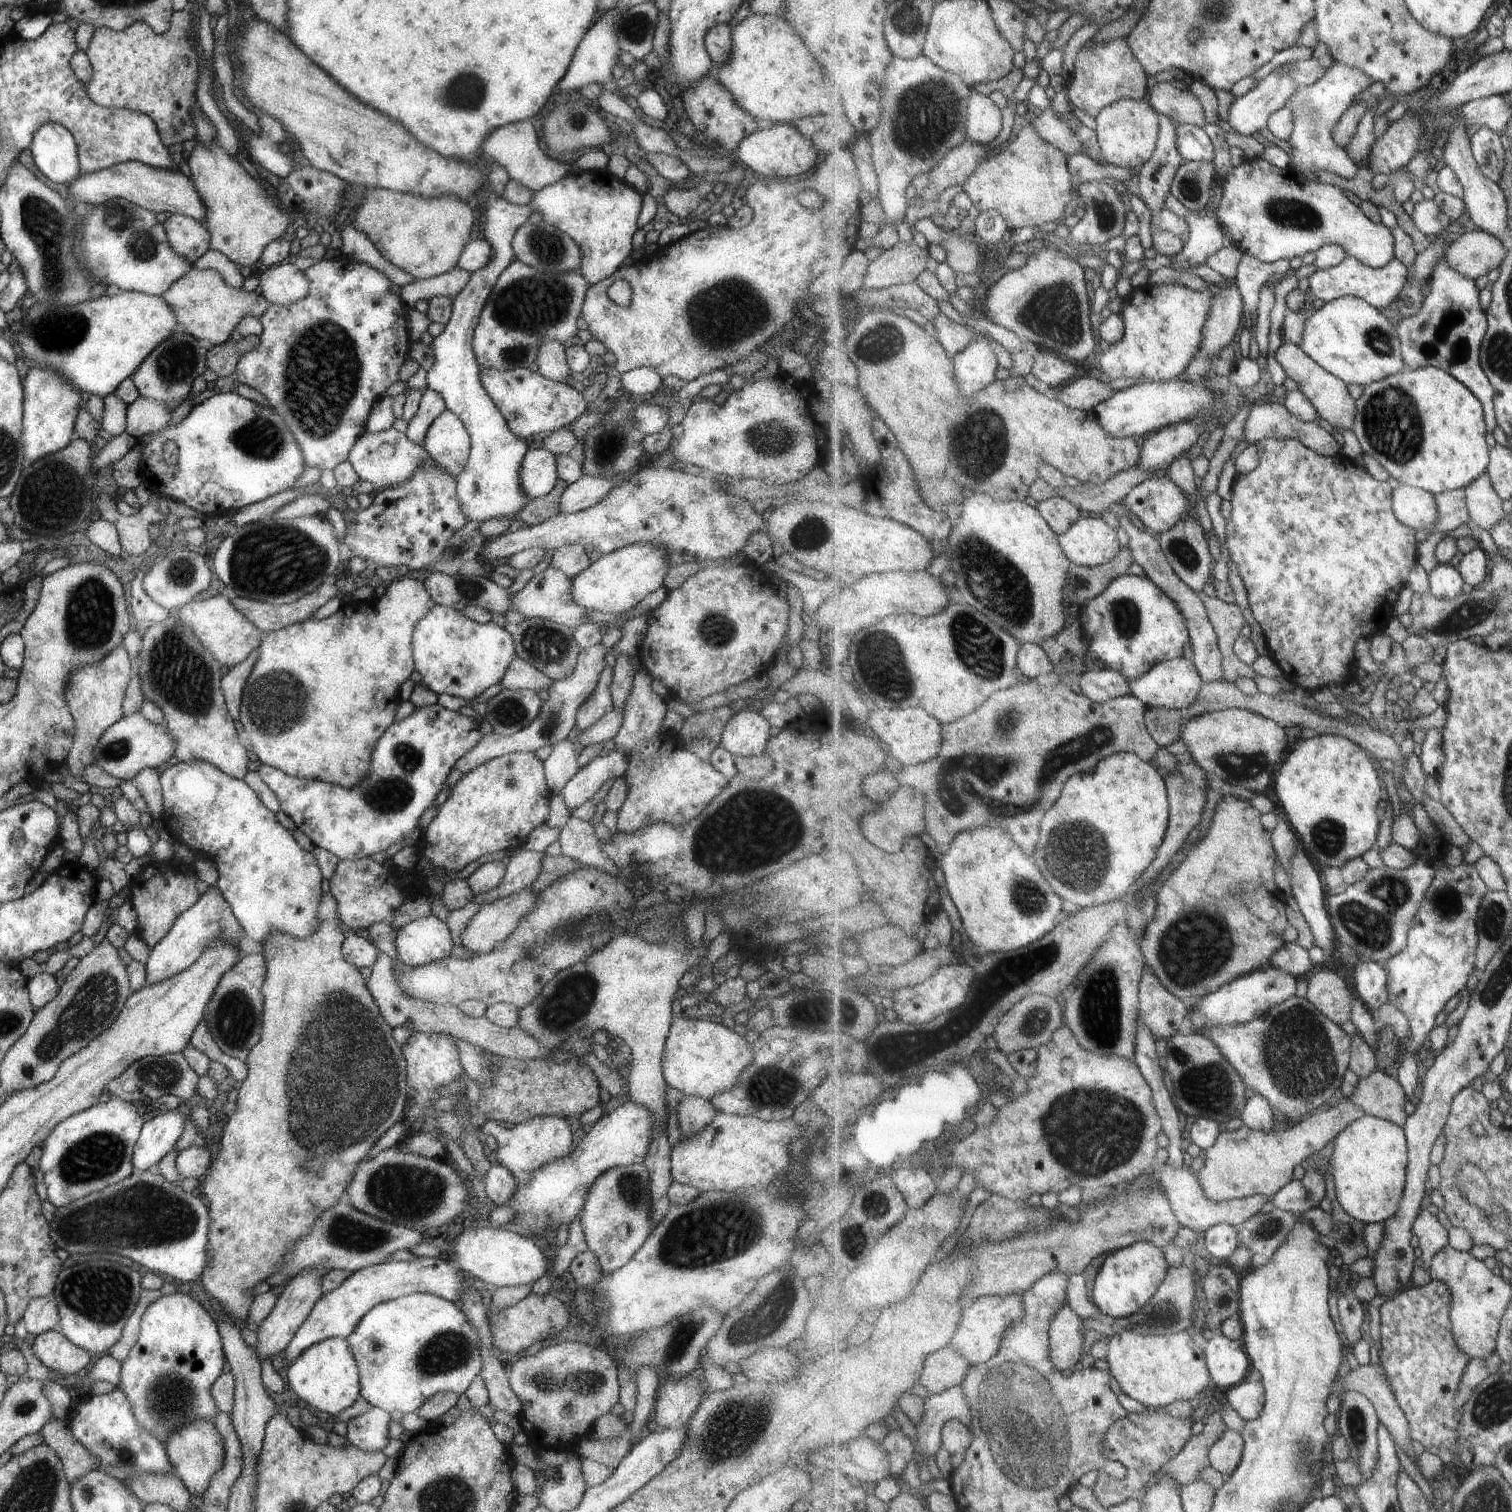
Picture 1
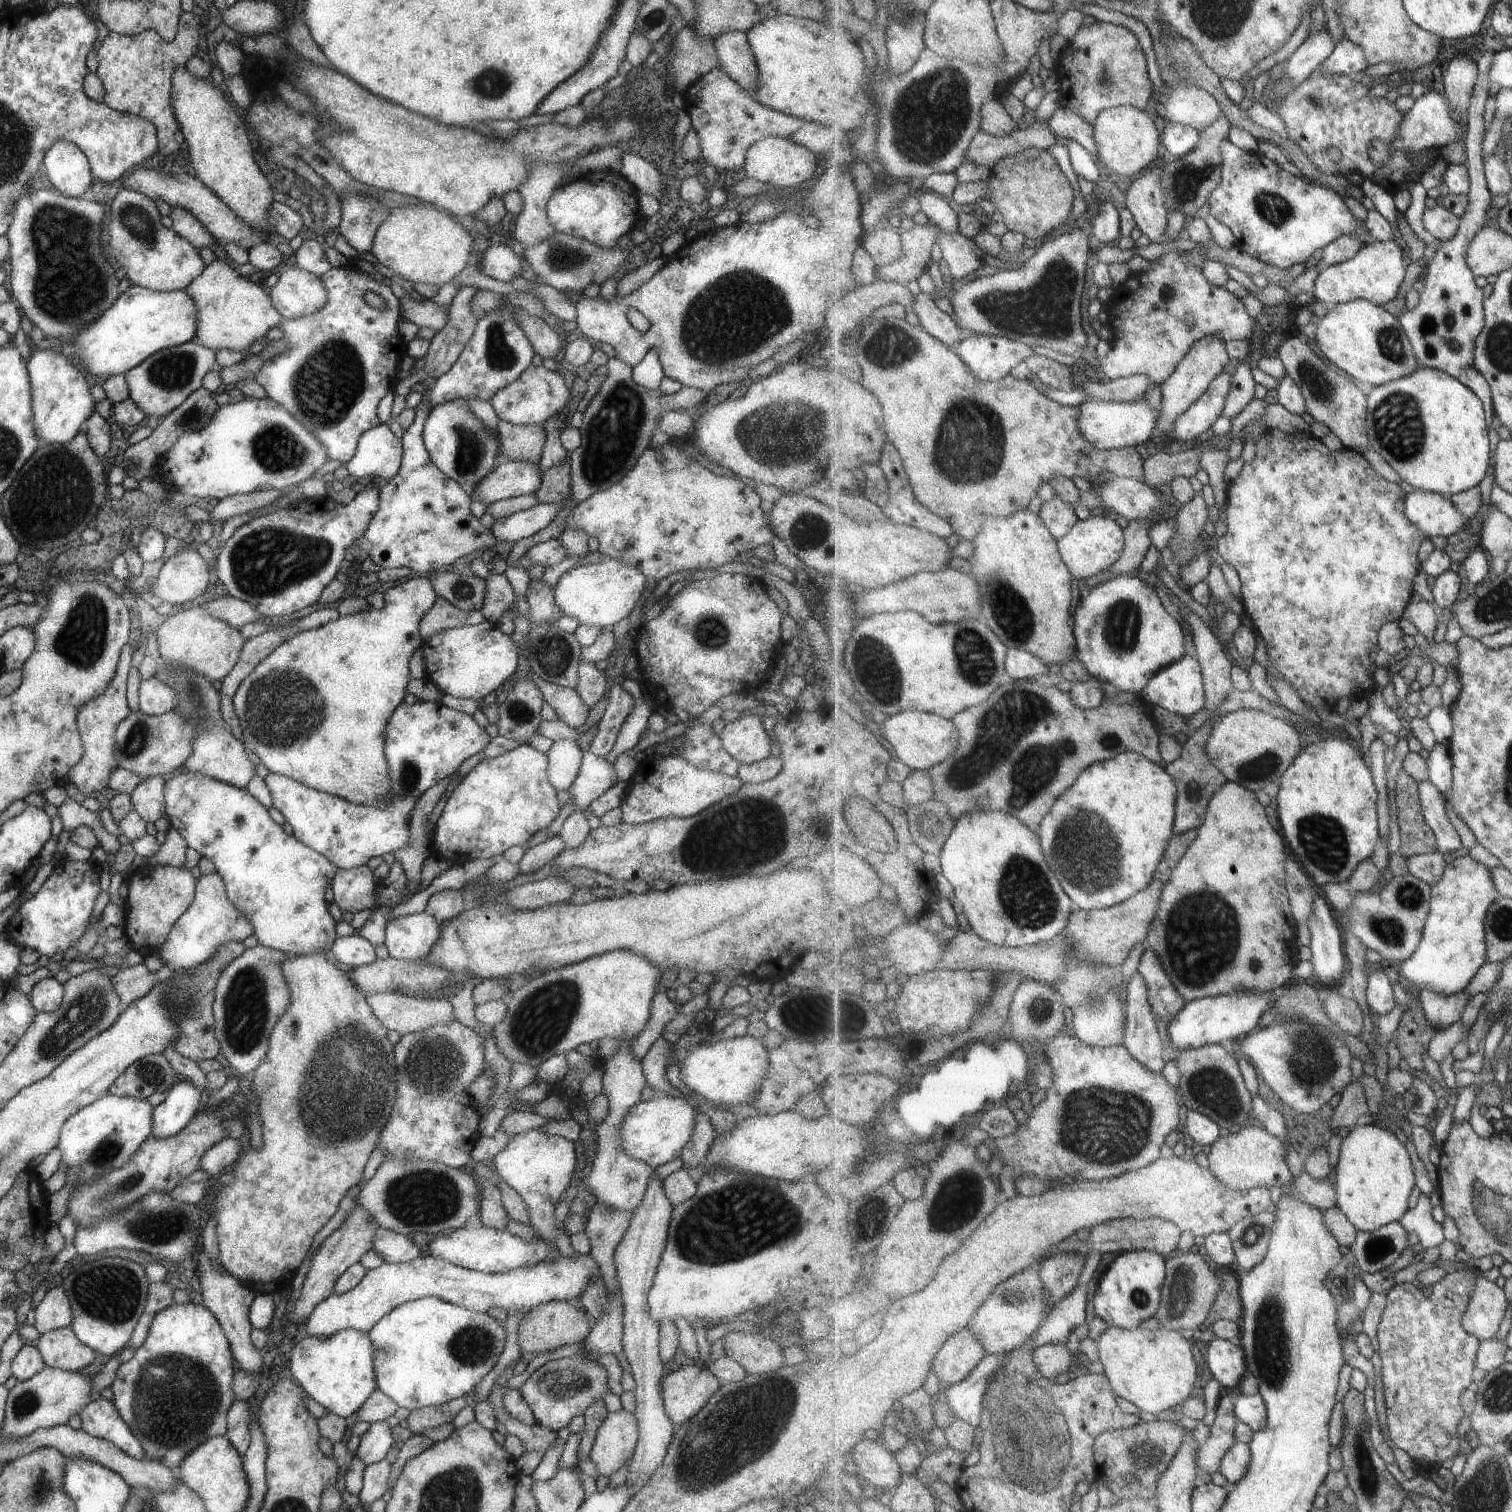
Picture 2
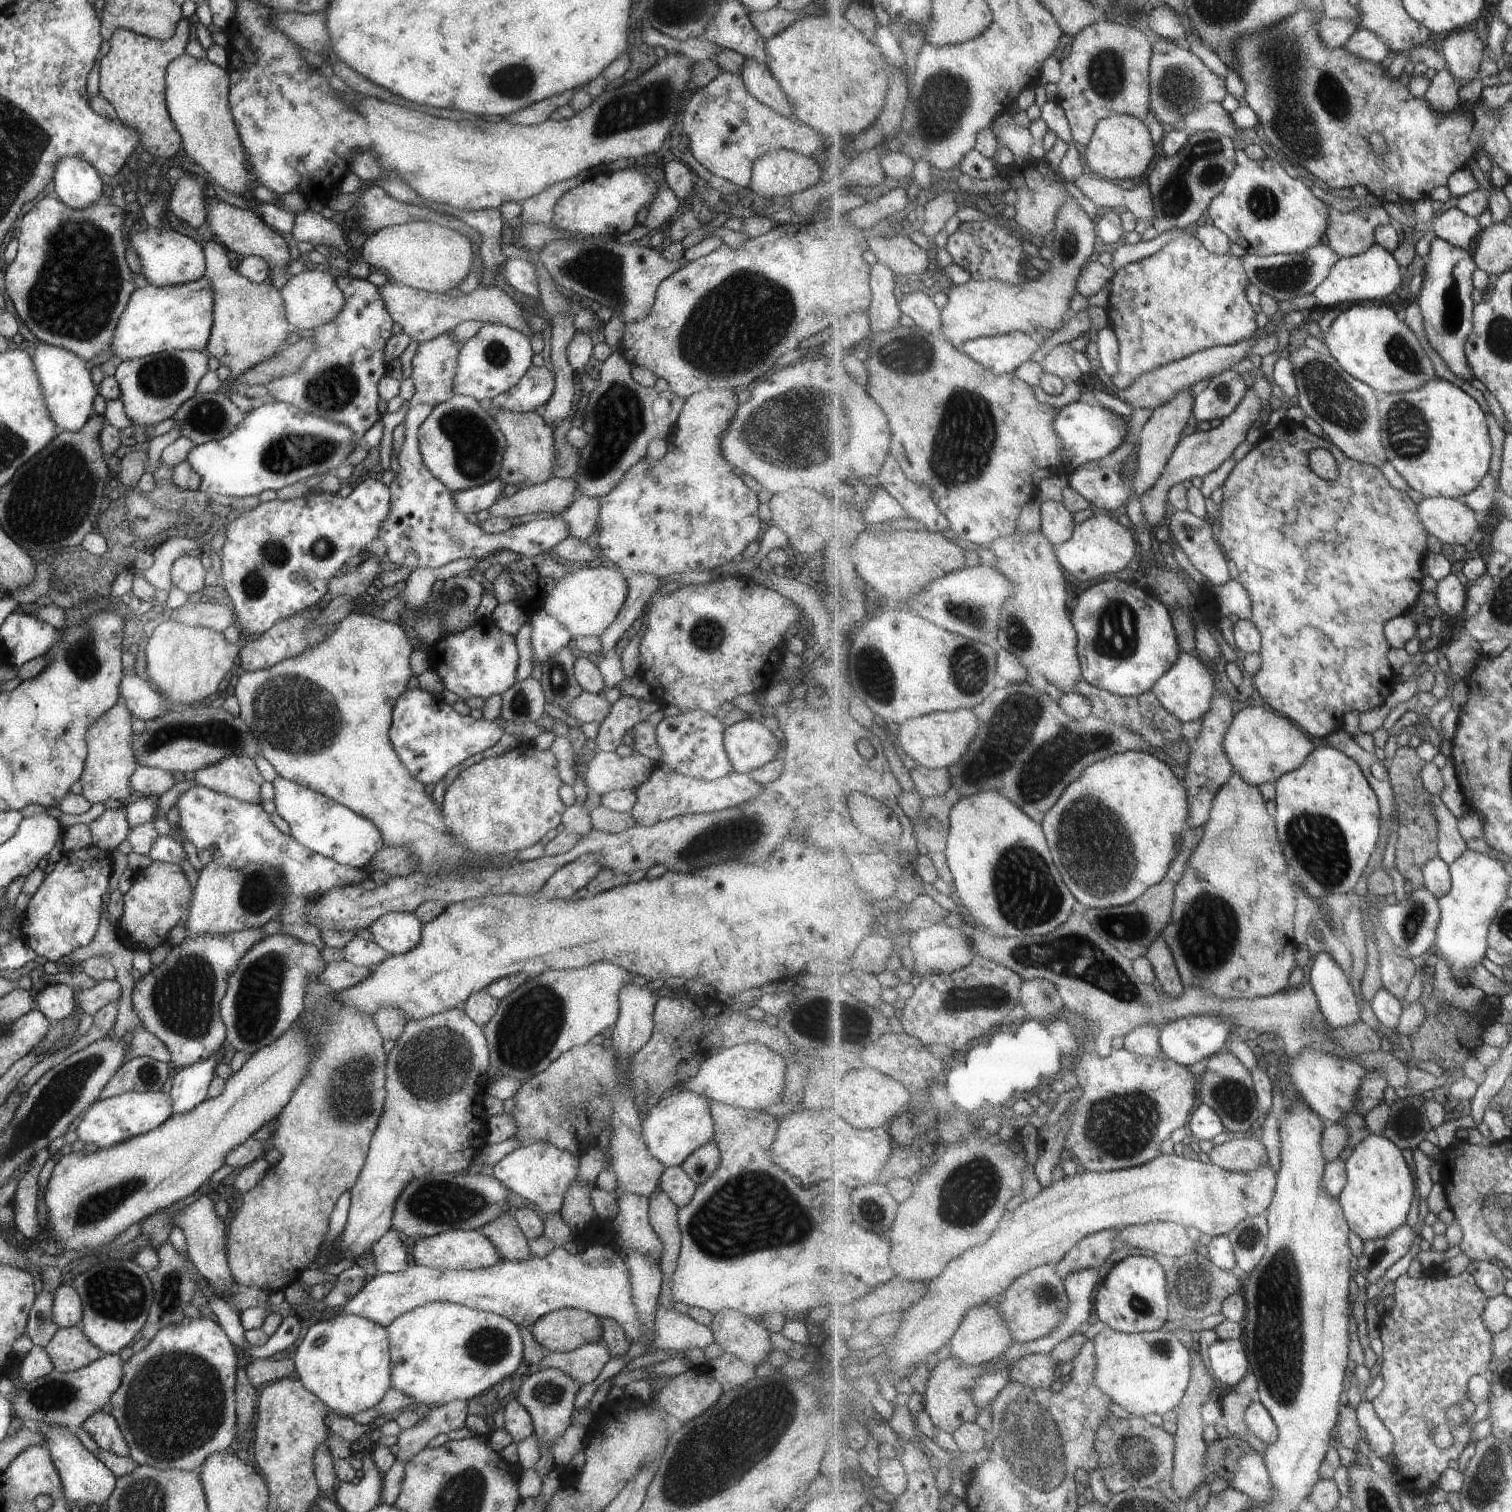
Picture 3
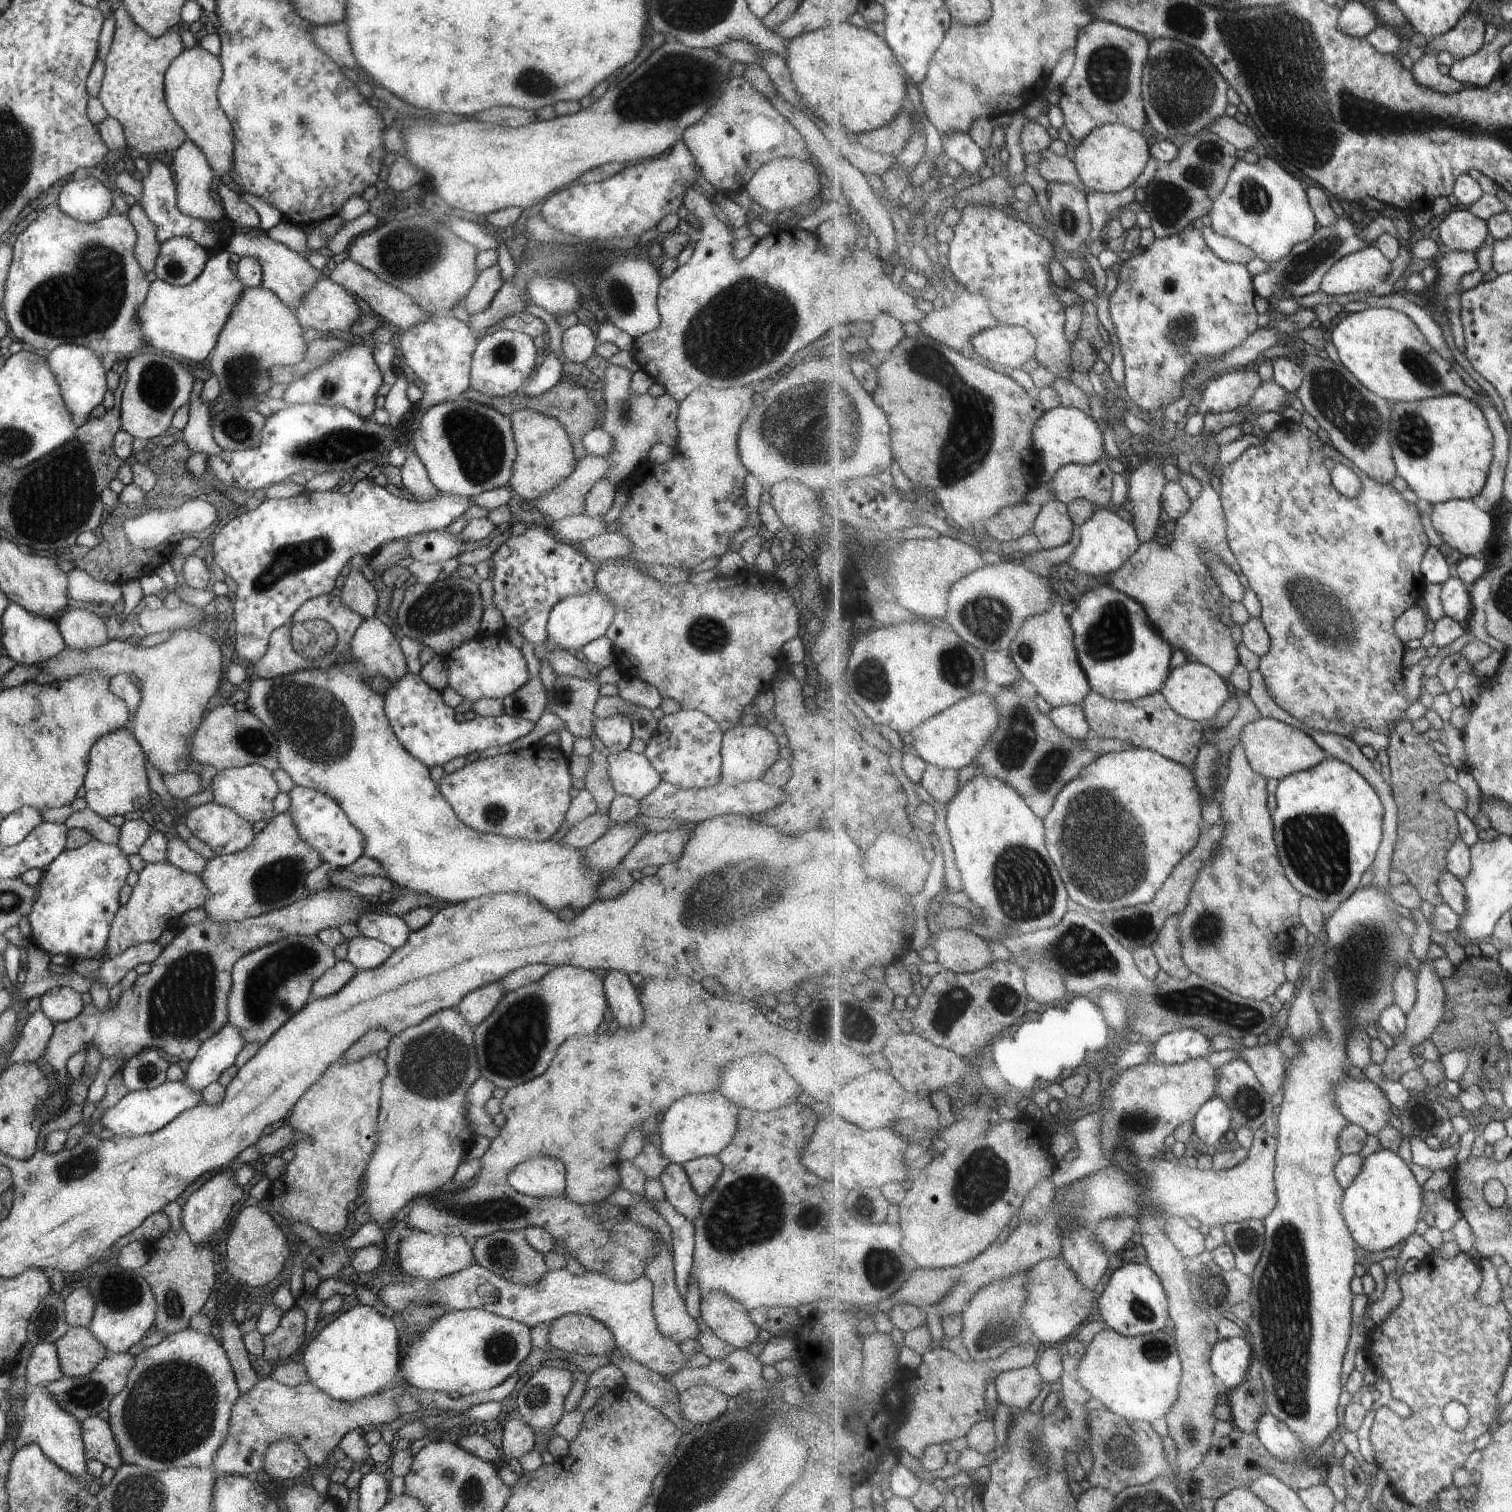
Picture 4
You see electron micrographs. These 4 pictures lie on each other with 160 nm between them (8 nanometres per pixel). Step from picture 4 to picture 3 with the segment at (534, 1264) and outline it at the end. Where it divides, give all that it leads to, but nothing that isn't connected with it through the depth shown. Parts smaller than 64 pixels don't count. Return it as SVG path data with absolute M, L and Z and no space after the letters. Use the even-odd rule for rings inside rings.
M510 1212L501 1213L477 1231L496 1246L501 1260L521 1262L531 1257L528 1240Z

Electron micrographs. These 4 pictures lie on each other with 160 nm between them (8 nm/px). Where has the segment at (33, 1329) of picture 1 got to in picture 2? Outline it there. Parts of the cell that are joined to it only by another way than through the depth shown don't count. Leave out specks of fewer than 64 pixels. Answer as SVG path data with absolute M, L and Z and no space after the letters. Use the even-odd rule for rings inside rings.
M55 1285L47 1289L36 1304L34 1327L38 1334L51 1329L66 1327L71 1322L71 1309L63 1287Z

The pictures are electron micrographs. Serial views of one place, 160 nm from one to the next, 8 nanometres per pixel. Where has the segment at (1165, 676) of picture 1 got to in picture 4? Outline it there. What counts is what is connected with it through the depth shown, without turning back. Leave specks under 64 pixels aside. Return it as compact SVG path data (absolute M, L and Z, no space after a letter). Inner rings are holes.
M1189 662L1179 668L1172 669L1168 681L1160 692L1163 693L1177 714L1205 724L1211 722L1219 714L1223 704L1232 696L1229 693L1227 682L1216 670L1213 670L1213 667Z

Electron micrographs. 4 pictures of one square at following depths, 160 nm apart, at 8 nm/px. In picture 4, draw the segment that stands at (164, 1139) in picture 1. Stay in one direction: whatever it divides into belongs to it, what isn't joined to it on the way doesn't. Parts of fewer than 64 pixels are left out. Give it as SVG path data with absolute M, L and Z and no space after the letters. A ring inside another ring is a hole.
M226 1023L199 1046L184 1074L184 1084L201 1093L205 1086L215 1083L234 1064L244 1045L240 1031Z

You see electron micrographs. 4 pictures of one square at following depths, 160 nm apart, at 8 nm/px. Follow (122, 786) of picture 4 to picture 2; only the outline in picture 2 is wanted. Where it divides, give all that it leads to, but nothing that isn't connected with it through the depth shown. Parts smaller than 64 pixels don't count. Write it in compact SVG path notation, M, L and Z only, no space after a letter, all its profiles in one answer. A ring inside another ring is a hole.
M125 643L120 650L113 678L102 694L88 700L76 714L76 725L82 742L83 754L66 774L65 782L71 782L86 798L94 790L99 792L108 786L109 775L118 767L113 749L116 726L130 713L125 701L125 681L129 672L131 646Z

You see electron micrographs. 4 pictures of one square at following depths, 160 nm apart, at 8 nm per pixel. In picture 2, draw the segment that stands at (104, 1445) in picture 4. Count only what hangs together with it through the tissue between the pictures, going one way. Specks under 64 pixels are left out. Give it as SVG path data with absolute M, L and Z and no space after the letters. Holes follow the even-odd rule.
M101 1397L87 1403L79 1412L81 1430L92 1437L108 1440L125 1455L148 1460L142 1446L129 1427L121 1420L115 1405Z

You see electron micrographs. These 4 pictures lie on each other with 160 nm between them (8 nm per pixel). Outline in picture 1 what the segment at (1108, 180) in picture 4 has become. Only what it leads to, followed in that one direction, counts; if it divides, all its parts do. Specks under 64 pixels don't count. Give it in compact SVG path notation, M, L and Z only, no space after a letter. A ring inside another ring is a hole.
M1123 99L1106 106L1095 120L1098 141L1107 163L1123 168L1139 168L1155 154L1160 140L1160 114L1151 104Z

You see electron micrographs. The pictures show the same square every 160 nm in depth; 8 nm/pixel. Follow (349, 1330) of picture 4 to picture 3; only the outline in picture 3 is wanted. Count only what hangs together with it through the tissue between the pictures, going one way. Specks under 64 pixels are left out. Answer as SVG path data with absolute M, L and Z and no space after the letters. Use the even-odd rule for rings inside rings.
M339 1313L309 1325L292 1360L301 1384L337 1415L351 1417L371 1408L390 1389L387 1329L364 1316Z

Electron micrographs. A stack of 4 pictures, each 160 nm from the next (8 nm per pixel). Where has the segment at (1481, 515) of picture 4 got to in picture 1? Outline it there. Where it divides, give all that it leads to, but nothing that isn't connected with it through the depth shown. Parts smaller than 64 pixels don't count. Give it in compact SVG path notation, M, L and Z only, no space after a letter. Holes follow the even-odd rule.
M1401 484L1393 491L1392 505L1397 518L1415 530L1433 531L1438 524L1436 496L1429 491Z

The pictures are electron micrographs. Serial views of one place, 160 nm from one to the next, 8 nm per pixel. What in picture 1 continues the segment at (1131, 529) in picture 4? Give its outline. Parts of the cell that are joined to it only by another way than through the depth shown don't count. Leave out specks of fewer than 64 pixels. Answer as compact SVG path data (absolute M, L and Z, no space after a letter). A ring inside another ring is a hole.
M1081 517L1059 538L1069 560L1082 567L1107 564L1122 549L1117 532L1102 517Z

